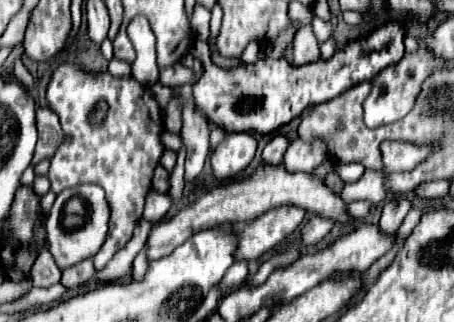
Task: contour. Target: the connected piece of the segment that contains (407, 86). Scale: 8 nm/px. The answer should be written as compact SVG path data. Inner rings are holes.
M418 52L418 54L406 54L398 64L388 66L386 70L382 70L372 80L374 90L370 92L370 96L364 102L364 124L368 128L378 128L378 126L392 124L392 122L398 122L400 118L404 118L416 102L416 96L420 92L420 84L424 82L424 78L434 68L438 68L438 60L432 54Z

